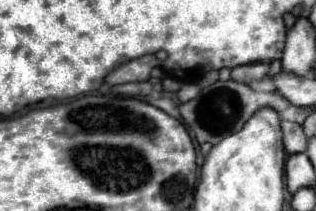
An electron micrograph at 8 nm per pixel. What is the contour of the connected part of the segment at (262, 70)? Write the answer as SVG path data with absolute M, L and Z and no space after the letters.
M250 64L250 66L236 66L232 68L232 80L236 82L256 82L256 80L264 80L268 74L270 66L268 64Z

